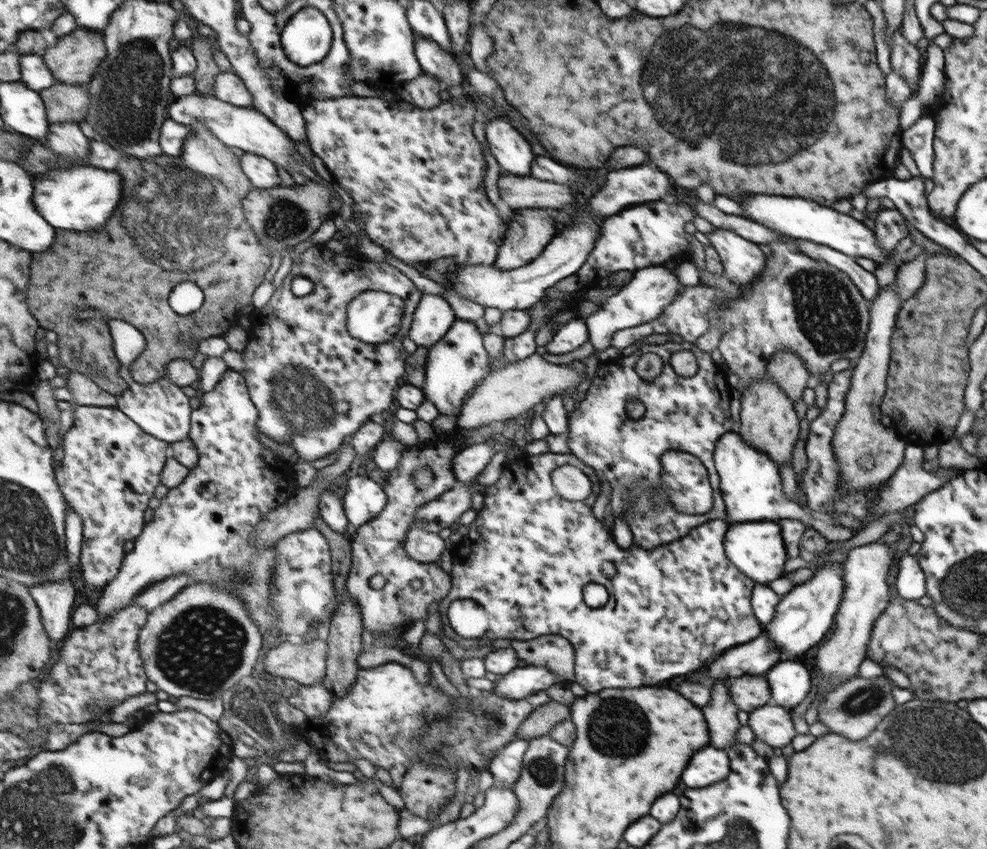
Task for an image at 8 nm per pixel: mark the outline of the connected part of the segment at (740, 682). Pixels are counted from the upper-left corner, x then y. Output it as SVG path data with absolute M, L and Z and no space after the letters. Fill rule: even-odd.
M764 675L734 678L730 682L730 698L744 712L752 712L773 703L772 692Z

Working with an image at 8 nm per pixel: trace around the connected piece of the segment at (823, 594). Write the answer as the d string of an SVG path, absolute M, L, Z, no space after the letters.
M827 562L822 567L820 567L816 572L814 572L812 578L809 580L803 582L801 585L796 584L792 590L790 590L788 593L786 593L782 600L778 603L778 606L776 607L776 613L774 613L774 619L768 623L768 625L764 626L763 632L774 642L774 646L778 646L780 648L780 652L784 654L785 656L790 656L792 659L792 656L800 656L800 654L804 654L807 650L810 650L810 648L817 647L818 642L828 634L828 630L831 630L832 625L836 623L836 616L837 613L840 611L840 604L842 600L844 600L845 596L845 588L846 588L846 582L844 579L844 562L840 563L833 563L833 562Z

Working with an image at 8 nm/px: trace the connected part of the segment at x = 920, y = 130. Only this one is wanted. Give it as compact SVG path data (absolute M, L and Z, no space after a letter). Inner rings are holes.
M921 116L902 133L902 146L910 150L921 177L930 185L933 176L934 150L933 143L936 132L936 119Z

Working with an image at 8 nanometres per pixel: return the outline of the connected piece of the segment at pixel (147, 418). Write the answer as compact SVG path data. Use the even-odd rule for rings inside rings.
M160 379L150 386L144 386L144 392L138 394L136 390L125 390L118 399L119 410L128 414L148 433L172 444L191 438L193 412L192 400L184 392L184 388L172 379Z

